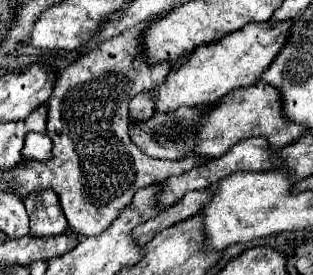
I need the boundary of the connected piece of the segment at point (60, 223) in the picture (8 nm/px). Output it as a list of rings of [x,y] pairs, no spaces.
[[[37,190],[25,198],[25,210],[31,220],[31,236],[49,238],[67,230],[67,220],[61,212],[57,194],[51,190]]]

